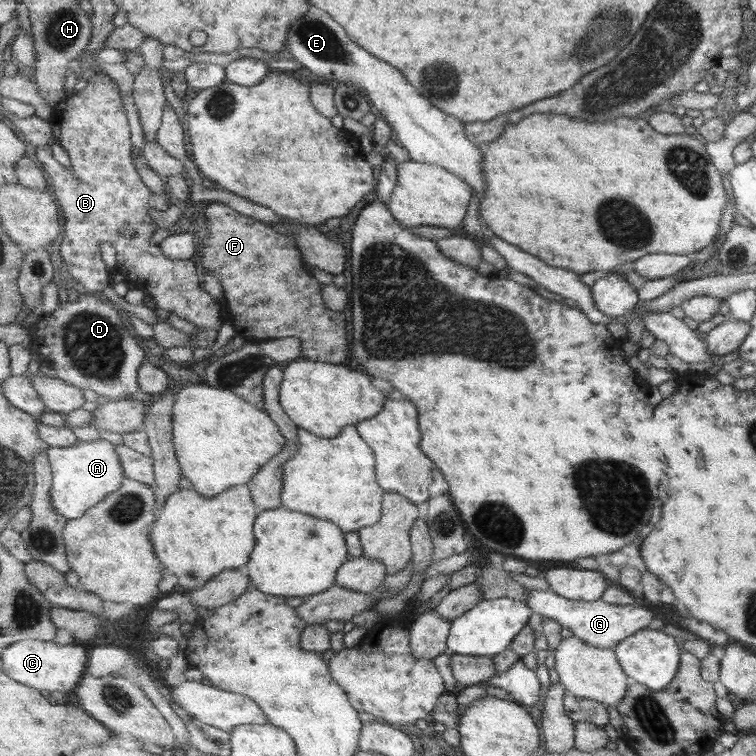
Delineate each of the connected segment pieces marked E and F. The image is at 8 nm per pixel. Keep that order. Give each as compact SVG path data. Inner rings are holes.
M312 6L306 17L297 20L289 31L288 50L295 62L317 76L361 88L370 99L374 111L391 125L395 138L408 151L411 161L441 164L449 172L467 180L469 186L473 186L479 194L485 194L487 182L481 168L483 154L480 146L469 140L465 123L433 106L415 90L415 86L405 80L397 68L363 50L347 36L345 28L339 22L335 22L324 10L315 7Z
M219 201L209 204L203 212L204 214L200 221L200 230L205 231L208 237L204 238L201 243L201 263L203 268L205 268L205 272L209 271L215 276L218 276L221 284L223 285L223 290L225 290L224 293L227 298L227 318L234 327L236 334L243 337L246 341L256 342L267 341L270 338L275 337L285 338L285 336L295 336L301 340L301 358L305 358L310 361L341 364L341 362L347 358L347 354L349 354L349 340L347 340L347 328L345 328L345 326L347 326L347 322L343 322L343 312L331 310L325 304L322 293L322 284L311 276L310 272L307 272L307 268L305 268L303 260L301 260L301 252L299 252L299 250L297 250L297 246L295 246L295 240L291 240L291 238L287 238L287 236L283 236L283 234L275 232L271 225L265 224L251 216L241 214L237 209Z

